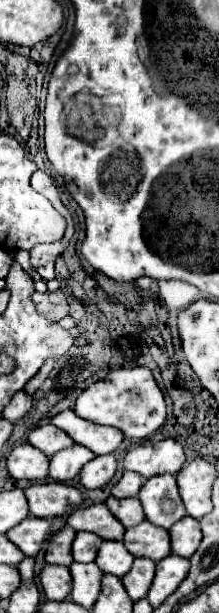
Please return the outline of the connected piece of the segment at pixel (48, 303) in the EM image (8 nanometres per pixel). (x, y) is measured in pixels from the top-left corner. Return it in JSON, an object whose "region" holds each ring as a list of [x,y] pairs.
{"region":[[[35,291],[31,295],[31,299],[33,299],[39,315],[43,315],[49,321],[59,321],[65,315],[69,315],[69,303],[67,303],[63,291],[55,291],[55,293],[49,293],[49,291],[39,293],[39,291]]]}

